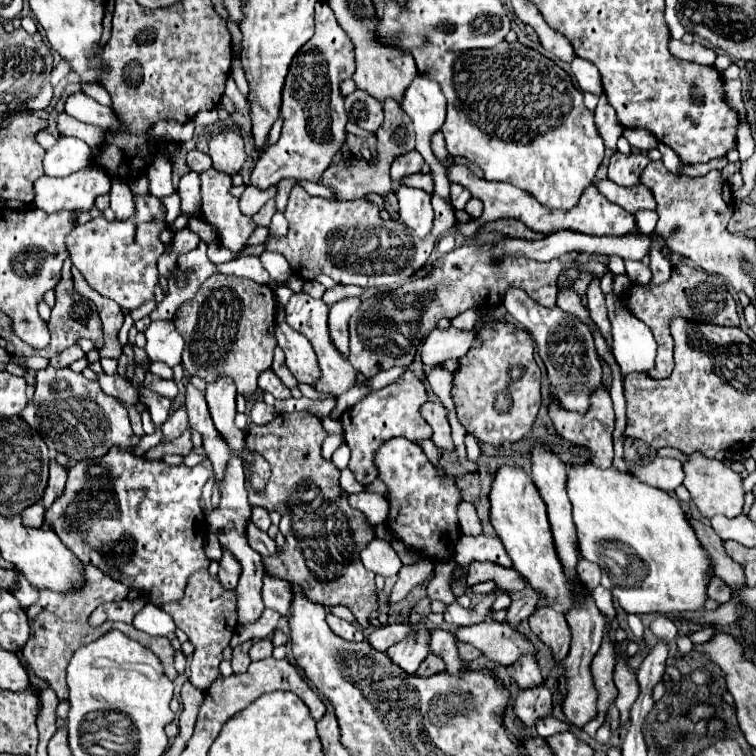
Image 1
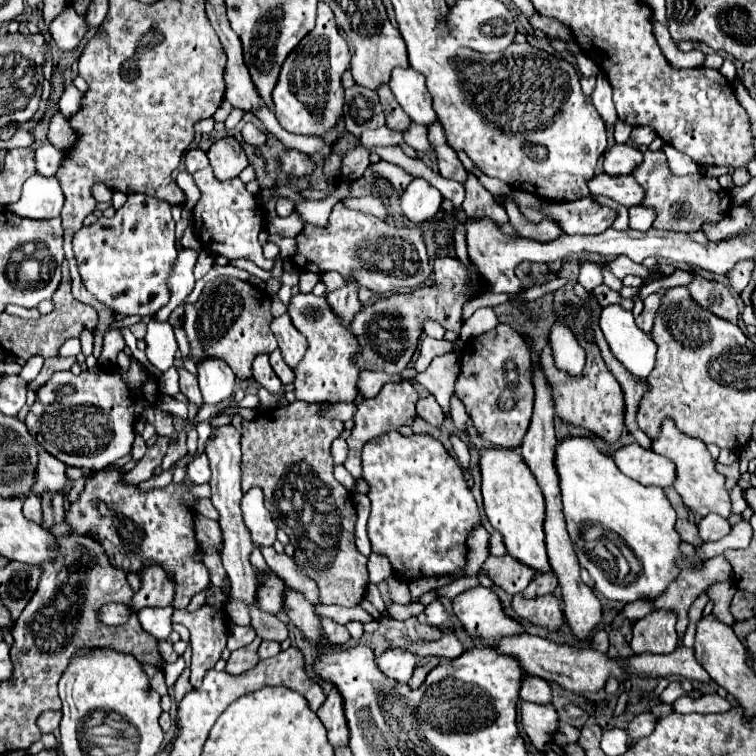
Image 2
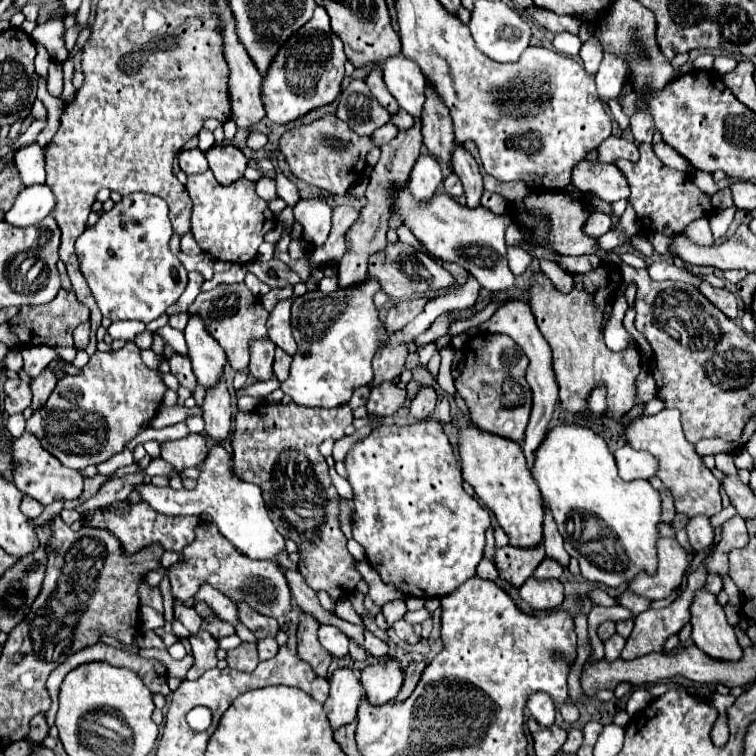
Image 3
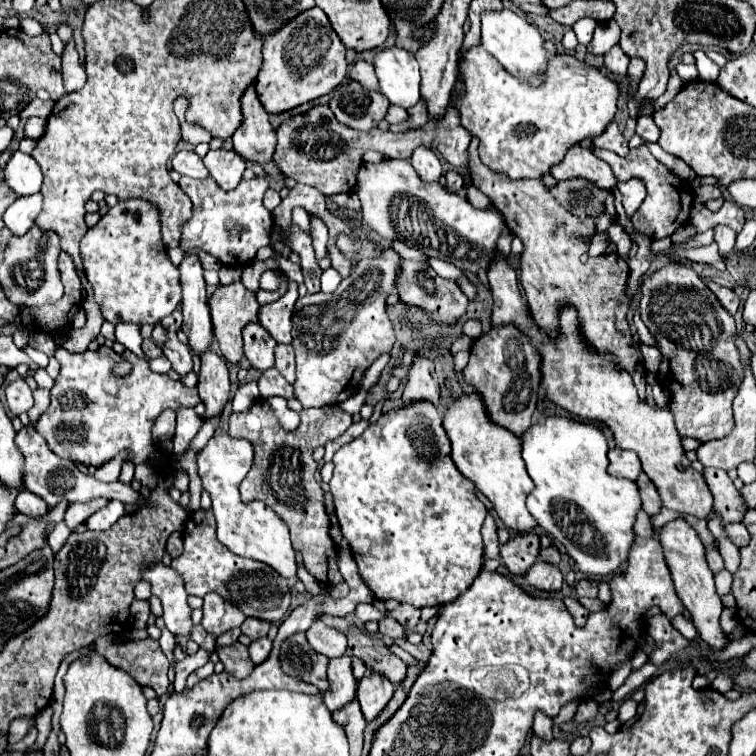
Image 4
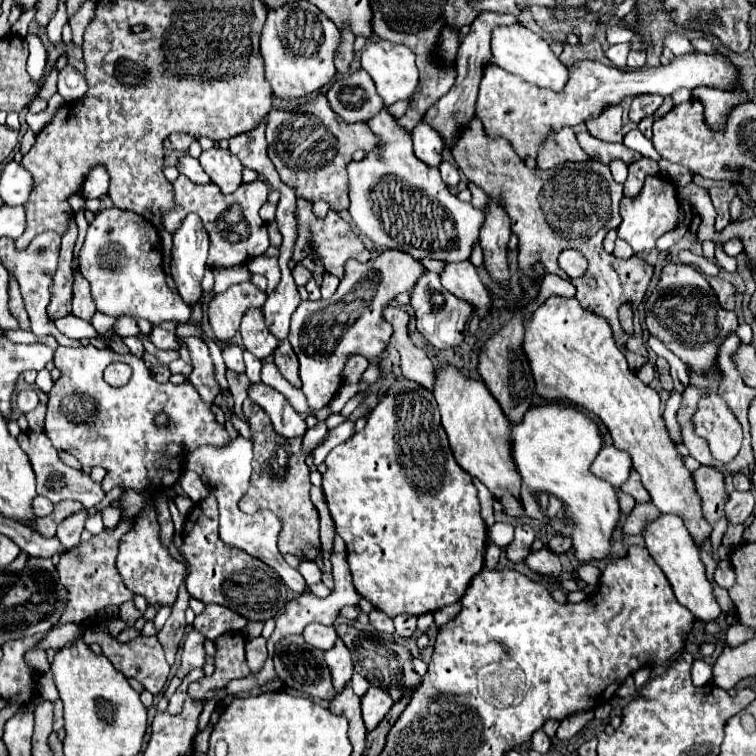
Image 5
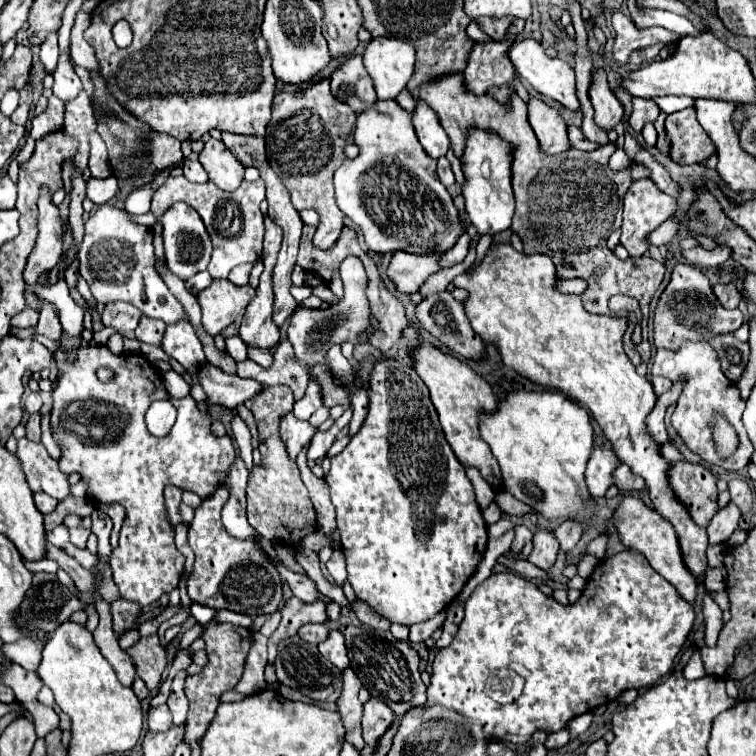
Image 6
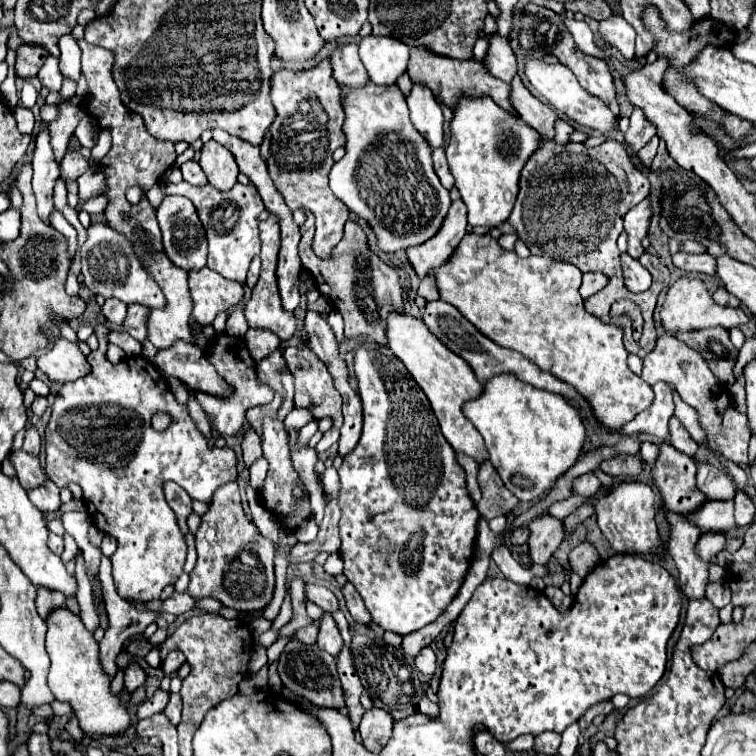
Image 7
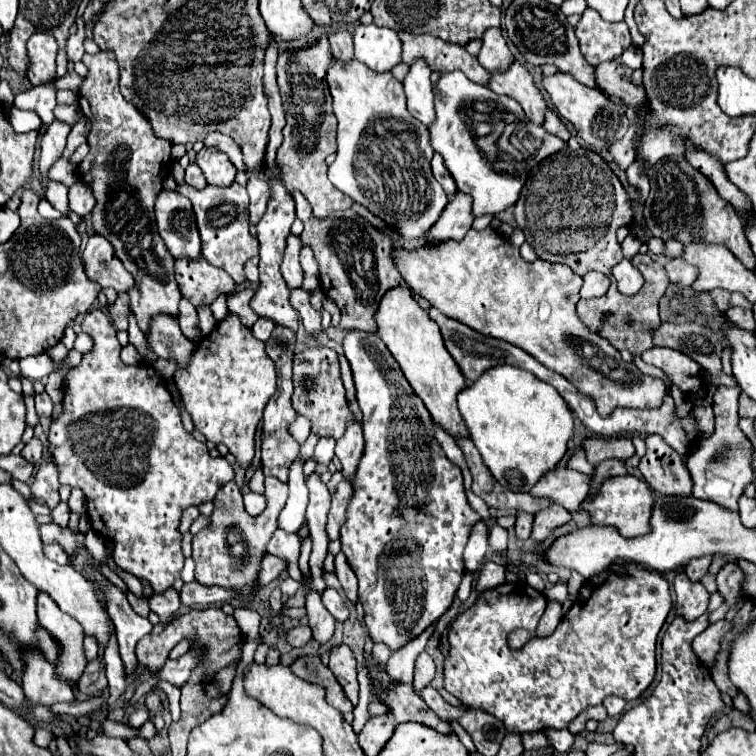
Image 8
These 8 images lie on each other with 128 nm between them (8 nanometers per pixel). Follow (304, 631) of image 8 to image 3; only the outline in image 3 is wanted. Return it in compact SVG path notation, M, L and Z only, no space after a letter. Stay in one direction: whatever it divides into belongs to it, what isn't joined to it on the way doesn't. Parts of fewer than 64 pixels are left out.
M322 624L318 628L318 640L320 644L332 654L332 656L346 656L348 654L348 638L338 630L338 628L332 628L328 624Z

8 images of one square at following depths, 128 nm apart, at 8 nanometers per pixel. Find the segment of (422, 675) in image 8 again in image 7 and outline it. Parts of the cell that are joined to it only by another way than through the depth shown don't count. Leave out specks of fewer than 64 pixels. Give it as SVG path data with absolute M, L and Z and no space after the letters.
M422 648L422 652L414 660L414 666L416 666L418 672L422 672L426 676L432 676L434 670L436 670L436 656L434 656L432 648Z

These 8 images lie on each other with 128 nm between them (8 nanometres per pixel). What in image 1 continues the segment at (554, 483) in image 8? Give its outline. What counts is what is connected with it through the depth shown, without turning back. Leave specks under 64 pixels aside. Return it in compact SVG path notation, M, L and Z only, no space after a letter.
M654 456L652 460L636 460L634 464L628 464L628 472L644 484L666 492L674 492L684 480L682 462L676 458Z

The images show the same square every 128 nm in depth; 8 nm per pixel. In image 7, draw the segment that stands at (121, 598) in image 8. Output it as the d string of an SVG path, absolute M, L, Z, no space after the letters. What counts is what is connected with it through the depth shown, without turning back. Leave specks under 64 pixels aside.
M132 662L124 668L124 686L128 692L134 692L138 686L142 686L146 680L146 672L138 662Z

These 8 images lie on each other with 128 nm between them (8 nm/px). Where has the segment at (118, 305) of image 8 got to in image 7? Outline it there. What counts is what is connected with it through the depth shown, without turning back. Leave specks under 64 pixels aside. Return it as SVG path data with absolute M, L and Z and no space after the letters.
M128 304L128 312L122 324L122 330L126 330L136 340L146 340L146 306L142 304Z

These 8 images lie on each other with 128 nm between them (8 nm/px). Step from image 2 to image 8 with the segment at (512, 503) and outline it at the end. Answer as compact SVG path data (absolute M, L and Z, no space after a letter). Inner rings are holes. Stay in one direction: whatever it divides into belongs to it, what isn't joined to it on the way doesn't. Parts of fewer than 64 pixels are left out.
M406 284L390 288L382 296L374 320L378 326L378 336L382 338L394 360L400 364L406 380L410 382L414 394L428 408L432 420L438 422L452 436L454 432L462 432L462 436L468 436L464 420L456 406L456 394L466 388L466 380L462 372L458 372L452 356L446 352L438 324L434 324L428 312L418 306L412 290ZM450 428L454 428L454 432L450 432Z

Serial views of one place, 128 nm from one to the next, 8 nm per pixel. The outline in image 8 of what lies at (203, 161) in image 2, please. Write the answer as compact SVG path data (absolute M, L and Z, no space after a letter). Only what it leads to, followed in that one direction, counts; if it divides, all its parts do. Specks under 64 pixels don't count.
M190 164L190 166L186 168L186 184L194 186L194 188L198 188L198 190L206 188L206 178L202 176L202 170L200 170L196 164Z

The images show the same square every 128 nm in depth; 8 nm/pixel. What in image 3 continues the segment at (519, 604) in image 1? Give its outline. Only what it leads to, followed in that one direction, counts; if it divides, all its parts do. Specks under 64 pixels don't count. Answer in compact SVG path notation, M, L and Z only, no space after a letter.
M544 558L544 560L540 562L540 566L536 568L534 576L538 576L538 578L560 578L562 570L564 570L564 568L562 568L556 560L552 560L552 558Z

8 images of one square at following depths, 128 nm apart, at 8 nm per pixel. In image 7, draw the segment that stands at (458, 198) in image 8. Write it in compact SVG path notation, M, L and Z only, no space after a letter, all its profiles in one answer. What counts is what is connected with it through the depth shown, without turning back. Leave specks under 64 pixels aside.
M454 200L440 230L424 244L418 244L418 246L406 250L408 260L412 262L412 266L420 278L424 278L428 274L428 270L442 266L450 258L454 248L464 238L466 226L468 226L466 204L462 204L462 200Z

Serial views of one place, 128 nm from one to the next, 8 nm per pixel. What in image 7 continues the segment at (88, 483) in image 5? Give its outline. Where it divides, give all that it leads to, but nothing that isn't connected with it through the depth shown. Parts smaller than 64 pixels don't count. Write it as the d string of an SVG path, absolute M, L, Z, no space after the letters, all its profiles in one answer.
M18 450L18 452L10 454L10 462L16 468L18 480L20 480L20 484L22 484L24 490L36 488L44 480L48 480L46 472L40 466L40 458L38 456L32 456L32 454L26 454L24 450Z

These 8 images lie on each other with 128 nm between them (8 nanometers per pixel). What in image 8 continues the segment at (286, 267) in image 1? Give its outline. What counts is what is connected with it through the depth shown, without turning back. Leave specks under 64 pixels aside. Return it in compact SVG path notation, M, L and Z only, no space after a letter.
M182 184L178 188L186 198L190 198L196 214L196 224L198 232L202 238L202 254L210 264L226 270L236 284L242 284L246 280L244 276L244 262L252 256L258 254L258 240L250 236L248 230L248 216L246 216L246 204L248 204L248 194L246 188L240 184L232 184L228 188L222 186L206 186L204 190L196 190L188 184Z

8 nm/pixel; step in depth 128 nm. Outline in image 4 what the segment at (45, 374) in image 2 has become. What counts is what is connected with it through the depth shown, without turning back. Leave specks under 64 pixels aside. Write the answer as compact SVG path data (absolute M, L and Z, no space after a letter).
M38 388L38 390L34 392L34 406L32 406L32 410L28 412L30 424L36 424L36 420L48 410L48 404L50 404L50 392Z

